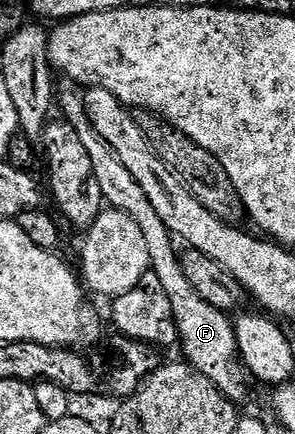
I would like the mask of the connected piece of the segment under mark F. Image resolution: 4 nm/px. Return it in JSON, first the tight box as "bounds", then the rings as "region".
{"bounds":[55,78,247,405],"region":[[[62,78],[56,84],[55,99],[59,104],[59,111],[61,107],[60,114],[72,125],[75,133],[79,133],[79,141],[83,141],[83,146],[87,148],[87,154],[91,157],[91,169],[95,169],[95,181],[99,181],[99,189],[103,193],[105,203],[110,208],[127,213],[135,221],[135,225],[139,225],[139,230],[147,241],[149,266],[152,274],[157,275],[159,281],[163,281],[163,290],[171,300],[171,313],[175,317],[180,350],[185,350],[184,358],[190,367],[208,377],[227,398],[233,400],[234,404],[241,405],[245,399],[247,375],[237,354],[237,338],[233,332],[234,320],[226,312],[207,305],[207,301],[203,301],[203,297],[195,293],[191,281],[187,281],[187,276],[181,268],[178,248],[173,248],[174,236],[169,234],[167,225],[163,225],[159,213],[155,213],[155,205],[147,201],[143,185],[139,185],[139,181],[131,177],[127,165],[119,161],[117,151],[111,149],[111,145],[107,145],[107,141],[99,137],[95,125],[91,125],[87,117],[85,91],[81,84]]]}

